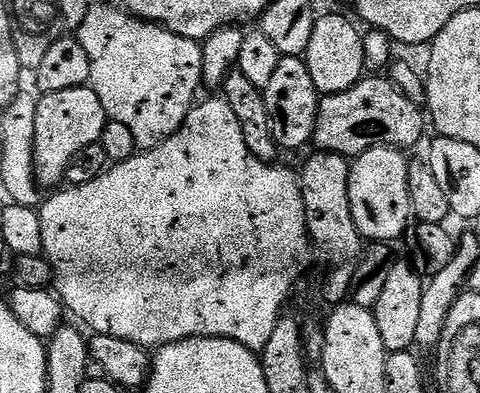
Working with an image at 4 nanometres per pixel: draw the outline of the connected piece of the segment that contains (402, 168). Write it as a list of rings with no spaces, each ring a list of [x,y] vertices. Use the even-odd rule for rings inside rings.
[[[380,146],[353,157],[348,178],[348,202],[352,202],[352,218],[363,241],[395,242],[407,235],[414,216],[409,173],[410,160],[400,148]]]

